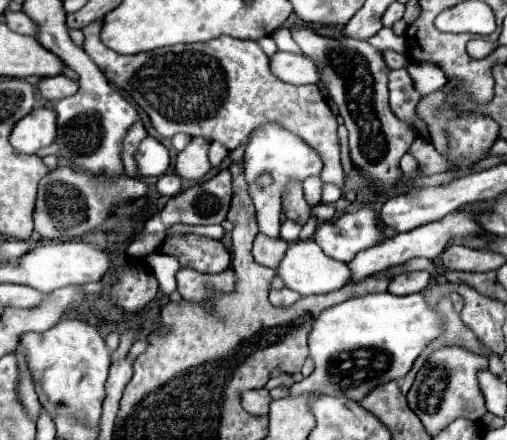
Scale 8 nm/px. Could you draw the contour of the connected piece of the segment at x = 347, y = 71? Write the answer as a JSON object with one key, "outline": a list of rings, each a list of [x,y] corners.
{"outline":[[[301,28],[293,32],[293,40],[299,44],[305,56],[309,56],[317,72],[321,74],[321,82],[325,84],[329,98],[337,104],[339,114],[345,120],[349,130],[349,152],[351,160],[359,170],[373,182],[379,190],[393,188],[399,178],[399,160],[407,152],[409,144],[415,140],[415,132],[405,126],[405,122],[397,120],[389,108],[387,94],[387,64],[383,64],[381,52],[371,48],[365,40],[353,40],[347,36],[327,38],[319,36],[309,28]]]}

